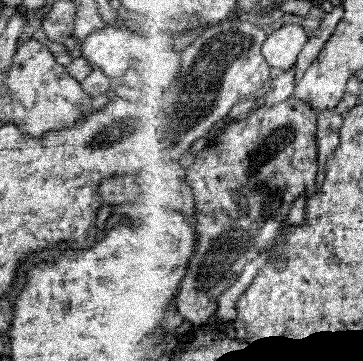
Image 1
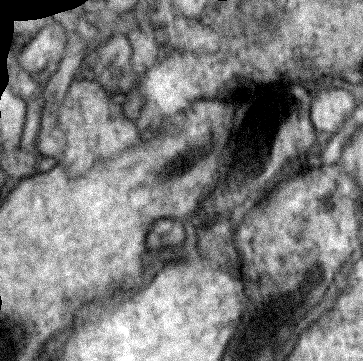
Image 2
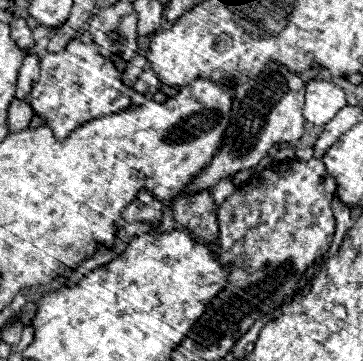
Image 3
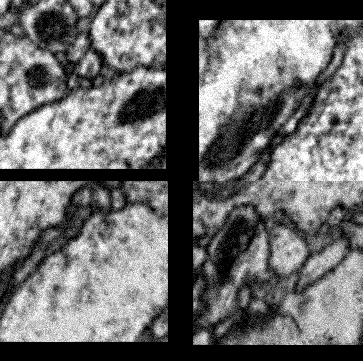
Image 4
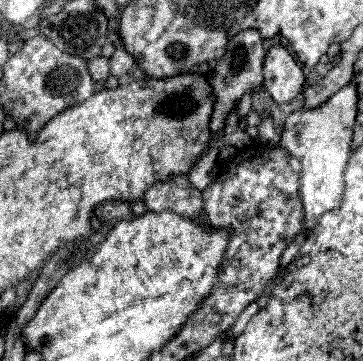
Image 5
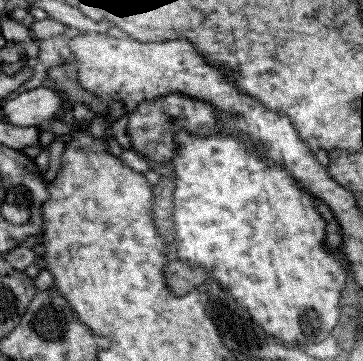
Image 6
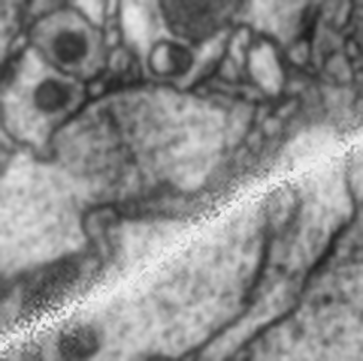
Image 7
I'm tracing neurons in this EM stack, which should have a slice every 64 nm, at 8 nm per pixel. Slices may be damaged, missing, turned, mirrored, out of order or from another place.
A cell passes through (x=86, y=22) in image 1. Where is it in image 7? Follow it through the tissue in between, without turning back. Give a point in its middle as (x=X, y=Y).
(x=92, y=5)

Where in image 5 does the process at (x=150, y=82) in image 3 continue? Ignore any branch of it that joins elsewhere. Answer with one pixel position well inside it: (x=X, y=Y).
(x=122, y=62)

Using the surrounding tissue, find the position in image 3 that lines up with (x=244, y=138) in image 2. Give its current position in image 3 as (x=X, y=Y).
(x=235, y=122)

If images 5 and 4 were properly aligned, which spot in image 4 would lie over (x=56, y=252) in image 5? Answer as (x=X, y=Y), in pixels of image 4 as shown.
(x=32, y=239)

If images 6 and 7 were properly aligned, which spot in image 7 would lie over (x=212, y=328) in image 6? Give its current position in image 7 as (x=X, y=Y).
(x=54, y=260)

